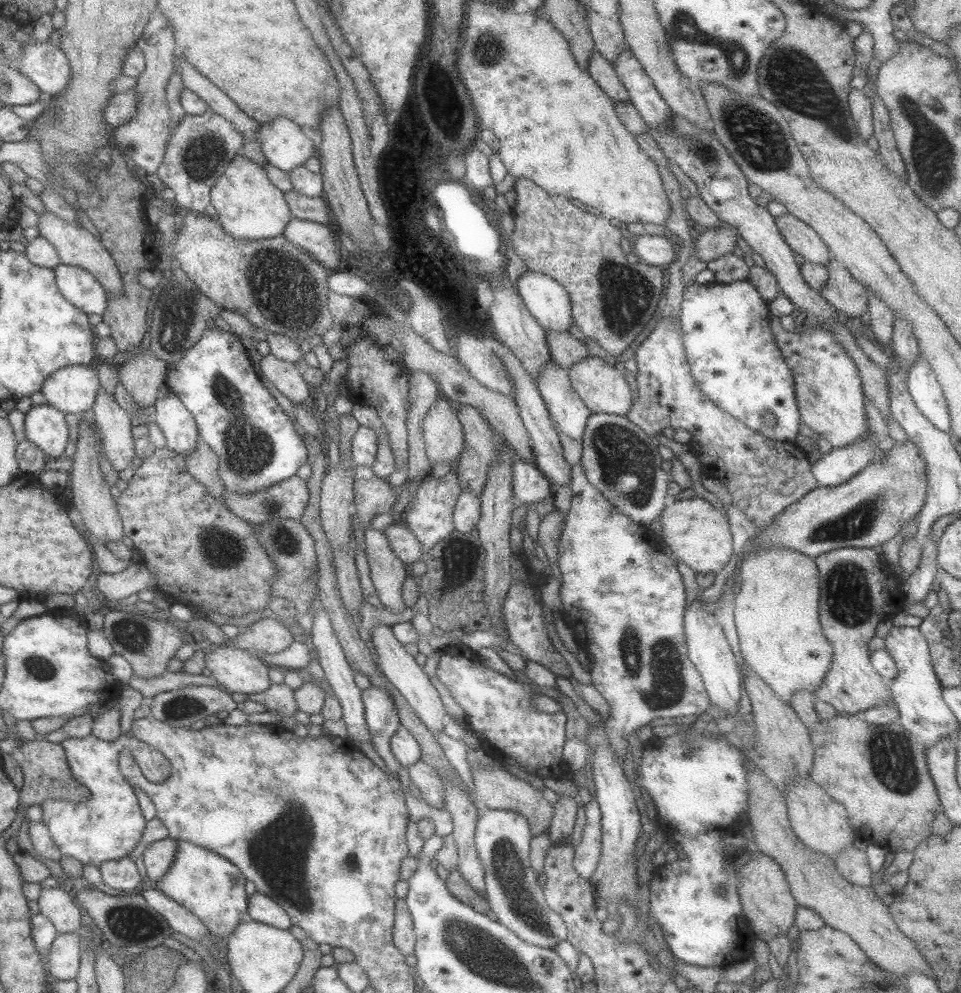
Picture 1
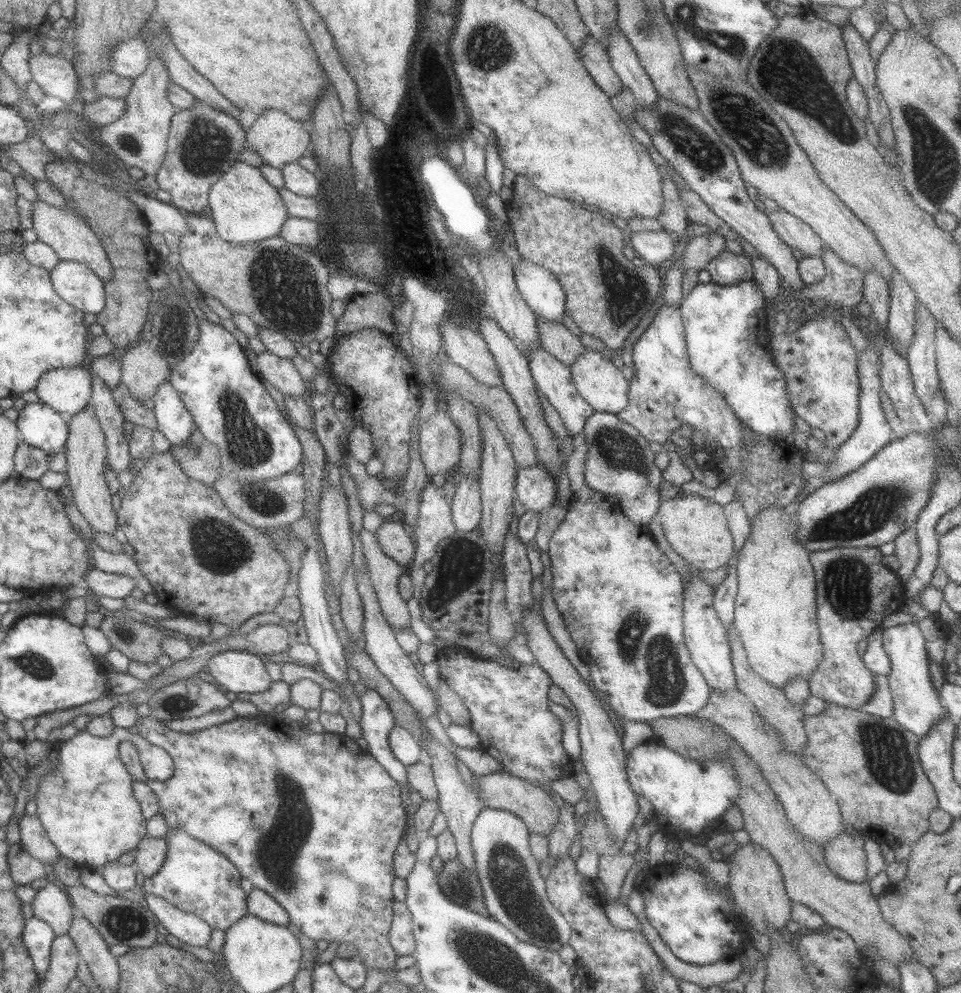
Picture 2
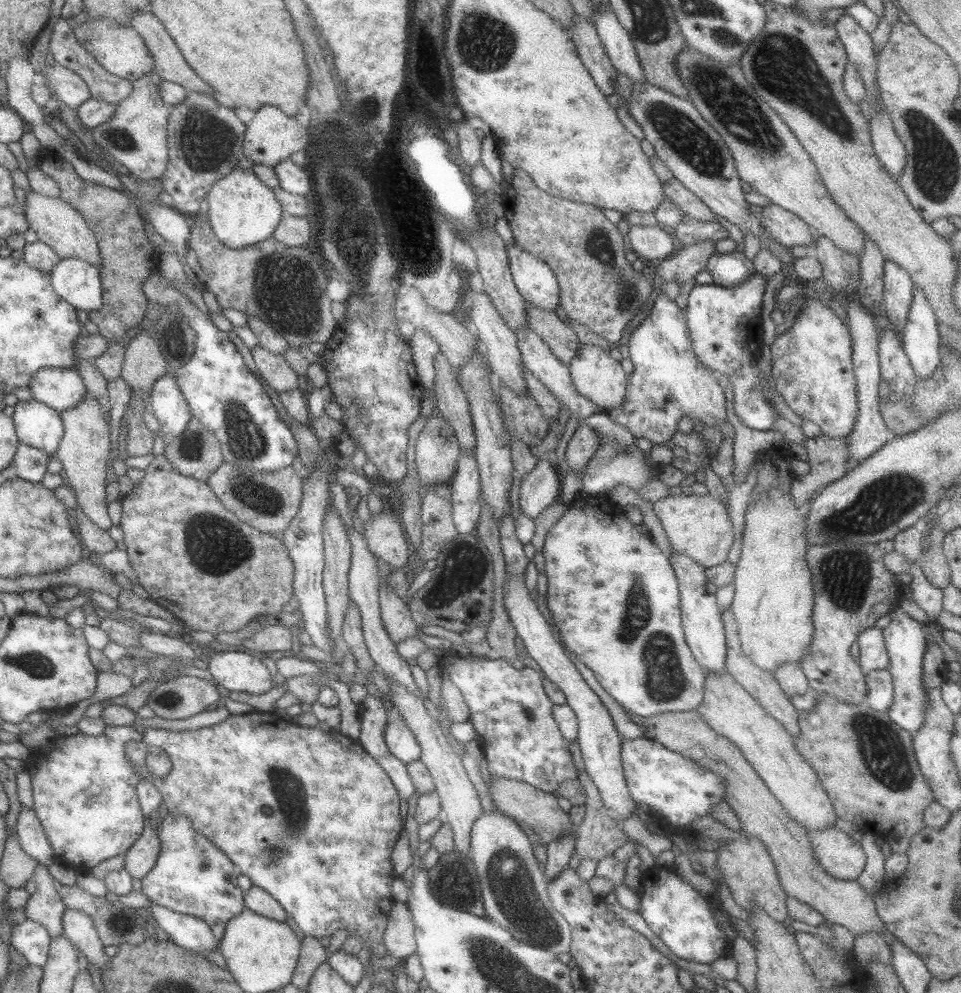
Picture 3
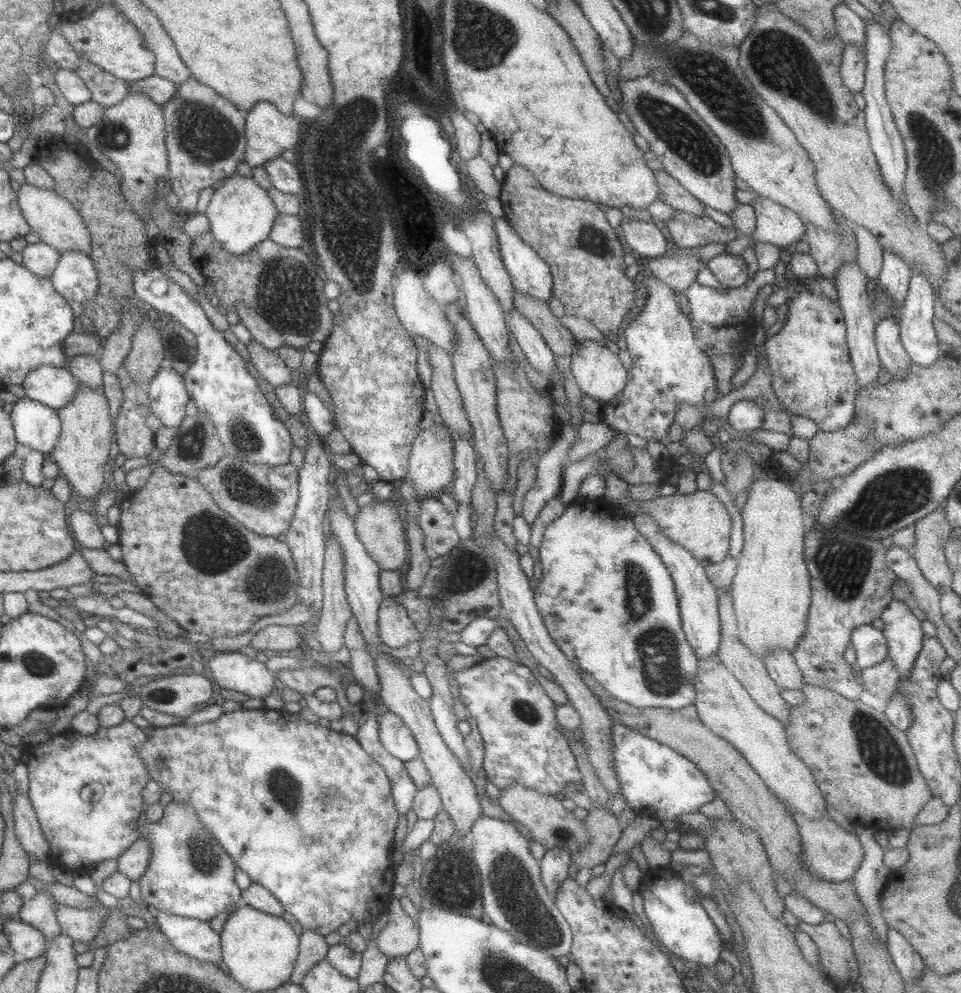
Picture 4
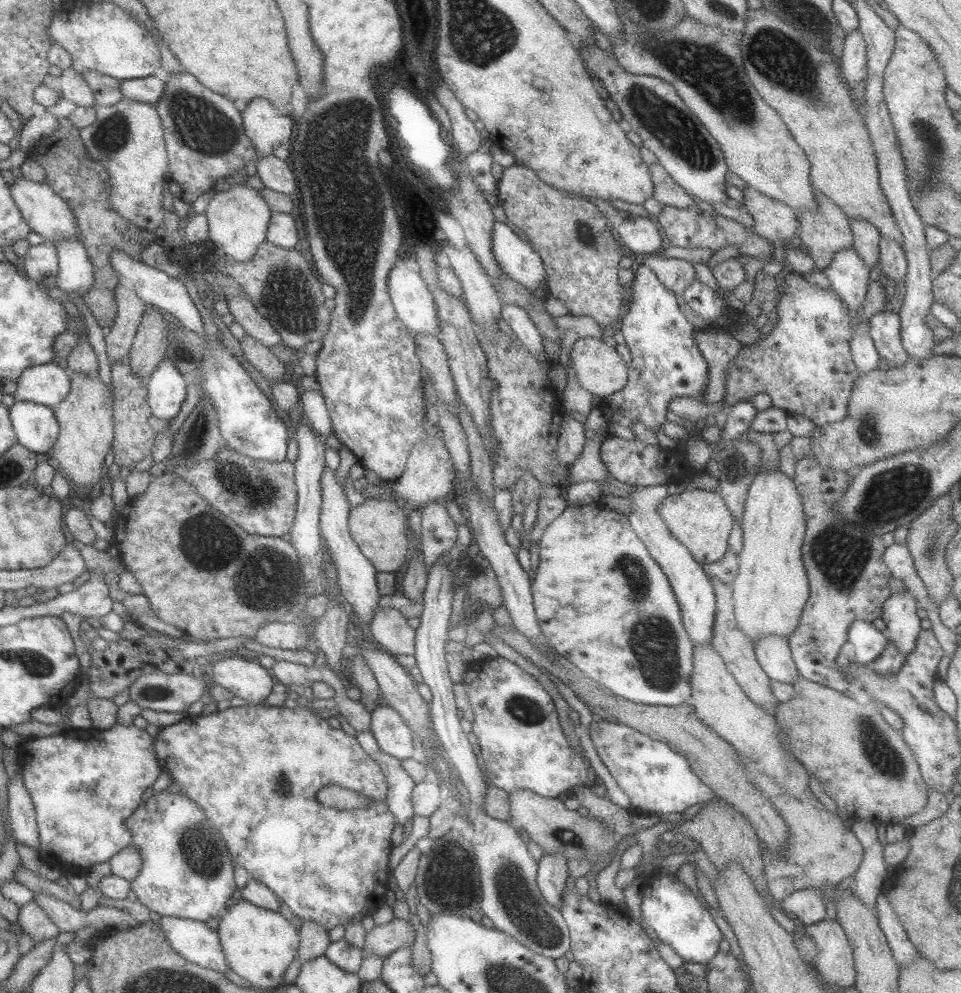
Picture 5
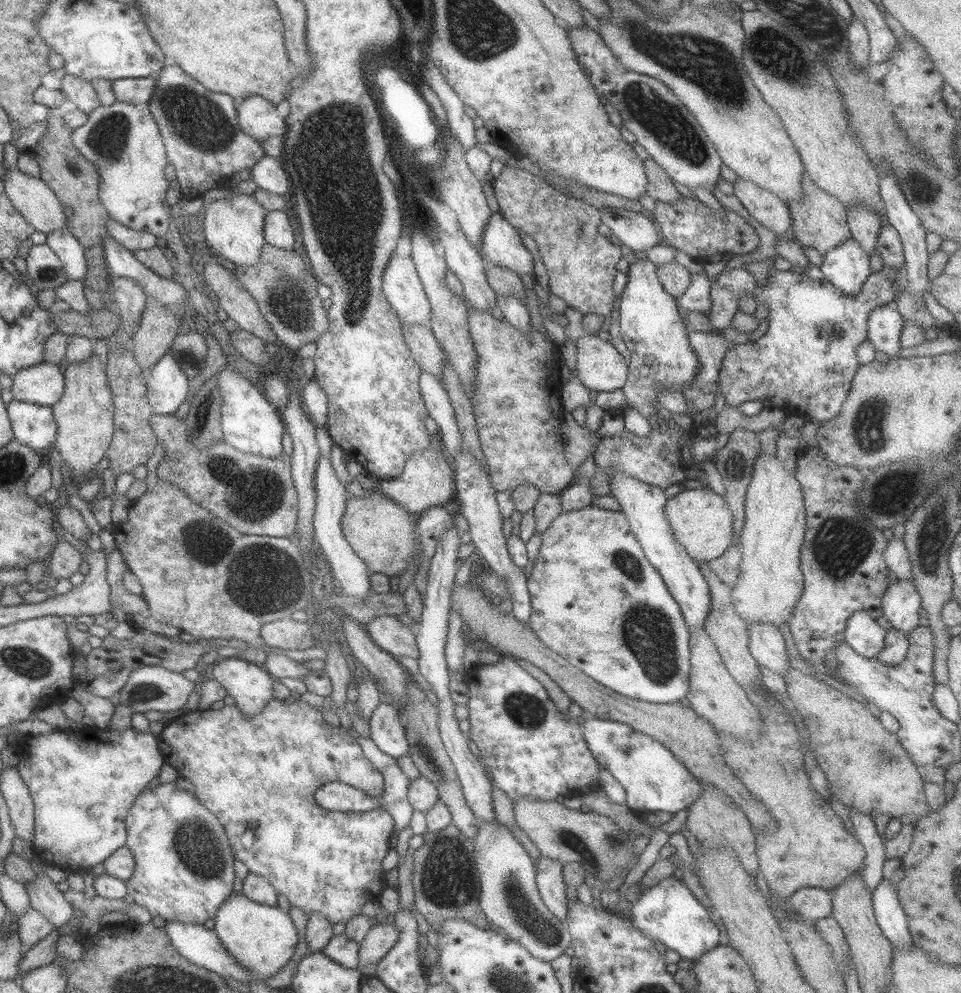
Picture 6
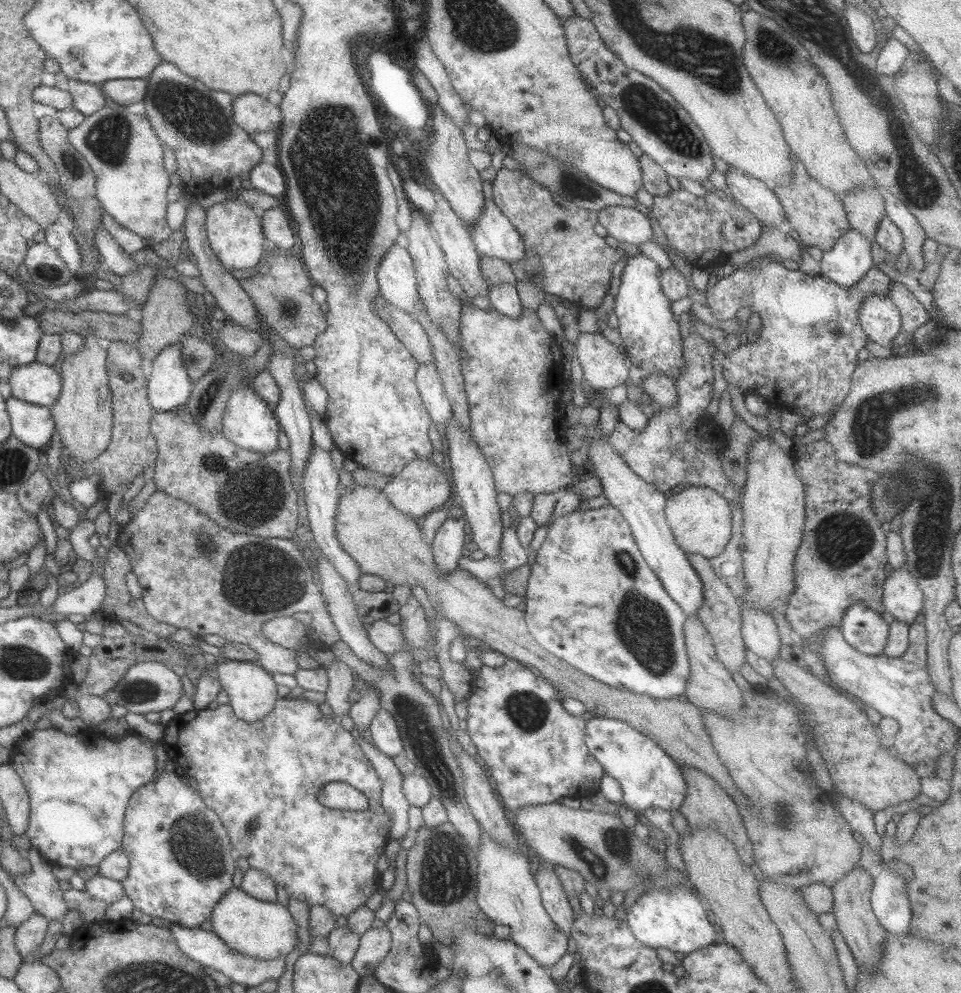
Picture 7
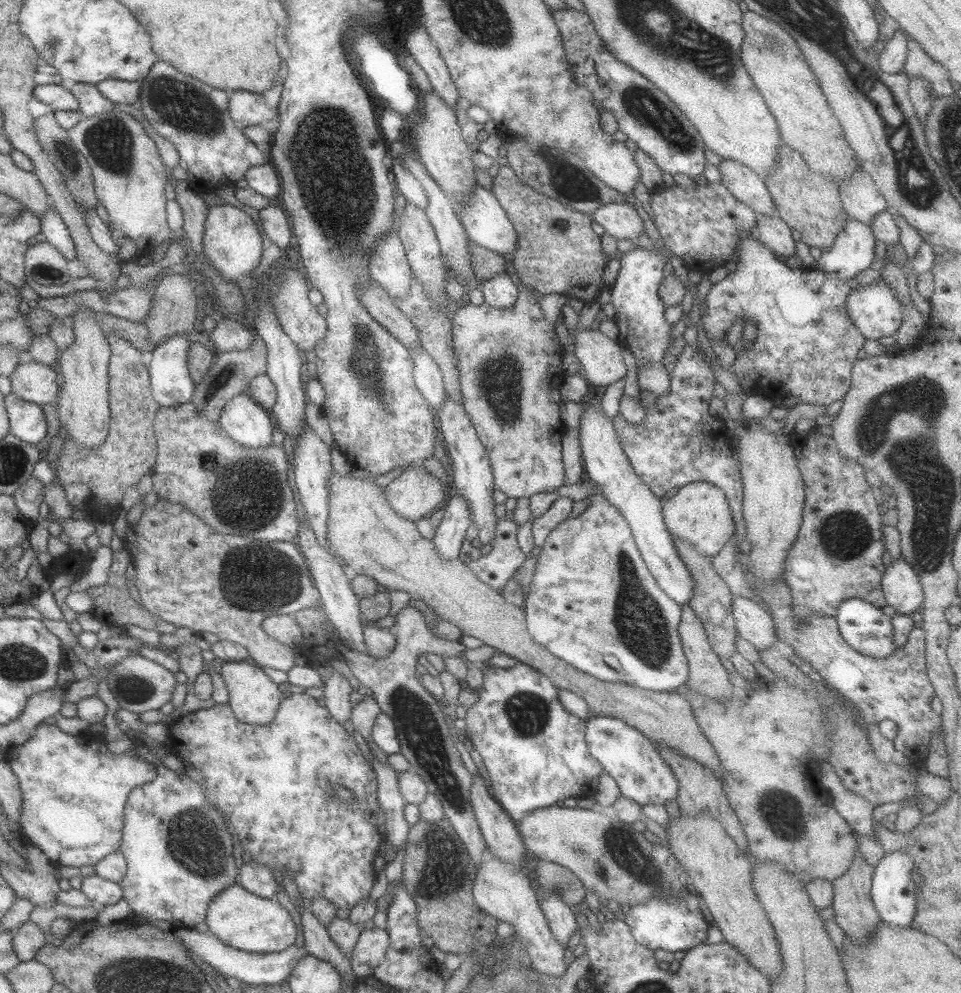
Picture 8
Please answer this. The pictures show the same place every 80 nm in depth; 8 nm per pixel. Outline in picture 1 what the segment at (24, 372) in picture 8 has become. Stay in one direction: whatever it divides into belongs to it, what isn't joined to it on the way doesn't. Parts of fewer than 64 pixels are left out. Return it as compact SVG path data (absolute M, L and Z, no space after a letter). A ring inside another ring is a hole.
M78 364L49 374L41 391L48 405L66 414L86 414L91 411L100 387L96 367Z

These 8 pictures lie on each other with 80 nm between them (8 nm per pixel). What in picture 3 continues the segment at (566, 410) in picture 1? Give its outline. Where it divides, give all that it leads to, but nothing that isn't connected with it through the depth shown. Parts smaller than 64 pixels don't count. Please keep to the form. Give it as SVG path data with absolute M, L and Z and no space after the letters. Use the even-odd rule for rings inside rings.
M520 327L515 332L515 335L519 351L523 358L523 364L526 365L529 372L545 384L546 388L552 392L559 404L563 404L568 408L571 412L570 417L578 417L580 424L585 418L604 412L601 406L595 405L591 399L587 399L577 391L568 364L558 360L558 357L550 350L550 347L542 340L541 336L538 336L530 327Z

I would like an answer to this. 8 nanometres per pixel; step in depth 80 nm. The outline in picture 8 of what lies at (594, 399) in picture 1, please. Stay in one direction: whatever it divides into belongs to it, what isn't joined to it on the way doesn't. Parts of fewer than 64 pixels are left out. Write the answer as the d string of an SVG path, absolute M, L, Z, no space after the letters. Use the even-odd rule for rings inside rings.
M597 328L576 334L575 353L589 384L608 386L626 376L622 346L621 341L613 340Z

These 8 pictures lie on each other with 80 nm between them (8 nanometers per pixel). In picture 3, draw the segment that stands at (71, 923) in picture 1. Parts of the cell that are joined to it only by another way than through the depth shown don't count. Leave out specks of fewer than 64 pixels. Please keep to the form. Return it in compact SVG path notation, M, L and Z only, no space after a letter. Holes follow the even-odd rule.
M38 865L31 880L36 883L37 889L25 905L26 918L47 928L52 939L59 937L64 932L62 913L67 906L57 893L56 880L46 865Z

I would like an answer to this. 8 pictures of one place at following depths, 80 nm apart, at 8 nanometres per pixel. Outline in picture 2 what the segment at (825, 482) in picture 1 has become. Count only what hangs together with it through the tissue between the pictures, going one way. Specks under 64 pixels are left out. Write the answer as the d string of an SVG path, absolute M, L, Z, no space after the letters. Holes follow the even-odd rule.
M869 329L862 330L869 343L864 350L858 352L857 358L857 373L859 374L861 388L859 396L859 423L856 430L853 430L849 438L846 439L846 442L837 447L836 460L829 462L829 464L804 460L801 464L801 471L808 479L824 479L826 483L838 480L850 471L858 470L859 466L868 462L879 450L882 450L890 441L895 439L894 431L892 431L892 427L890 427L880 405L880 394L883 391L881 388L881 376L879 375L879 353L874 348L874 342L870 339L872 334L870 334Z

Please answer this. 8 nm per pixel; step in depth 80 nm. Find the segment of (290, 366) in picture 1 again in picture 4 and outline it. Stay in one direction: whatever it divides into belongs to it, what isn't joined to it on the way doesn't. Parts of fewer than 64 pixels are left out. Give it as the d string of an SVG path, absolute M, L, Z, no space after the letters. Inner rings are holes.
M254 339L248 342L247 349L252 364L270 384L277 387L296 382L295 373L288 368L277 351L266 348Z

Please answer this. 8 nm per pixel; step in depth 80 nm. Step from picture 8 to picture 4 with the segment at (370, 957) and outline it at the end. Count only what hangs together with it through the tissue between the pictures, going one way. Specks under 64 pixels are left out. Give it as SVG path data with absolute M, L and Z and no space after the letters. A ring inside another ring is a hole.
M394 896L389 902L390 919L384 929L378 932L374 942L390 959L397 956L407 956L419 948L419 926L406 911L402 909L400 901Z

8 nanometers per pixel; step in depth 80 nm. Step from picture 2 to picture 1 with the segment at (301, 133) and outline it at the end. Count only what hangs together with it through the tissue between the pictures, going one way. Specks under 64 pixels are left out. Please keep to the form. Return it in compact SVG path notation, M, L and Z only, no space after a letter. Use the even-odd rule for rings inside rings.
M276 117L271 121L260 123L255 134L255 141L260 143L267 163L289 173L292 168L304 166L316 152L314 143L304 134L302 127L286 117Z

